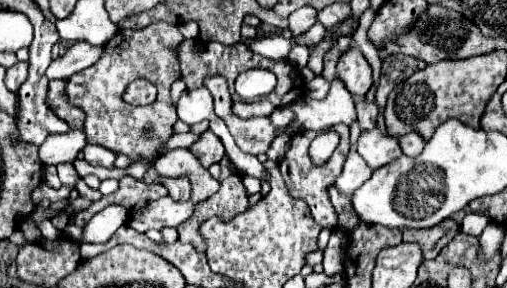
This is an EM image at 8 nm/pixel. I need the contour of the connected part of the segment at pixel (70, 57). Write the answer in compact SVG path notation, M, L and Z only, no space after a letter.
M76 42L72 44L64 56L58 56L52 60L52 64L46 70L48 80L66 80L72 74L84 70L86 66L92 66L102 56L102 46L90 46L88 42Z

